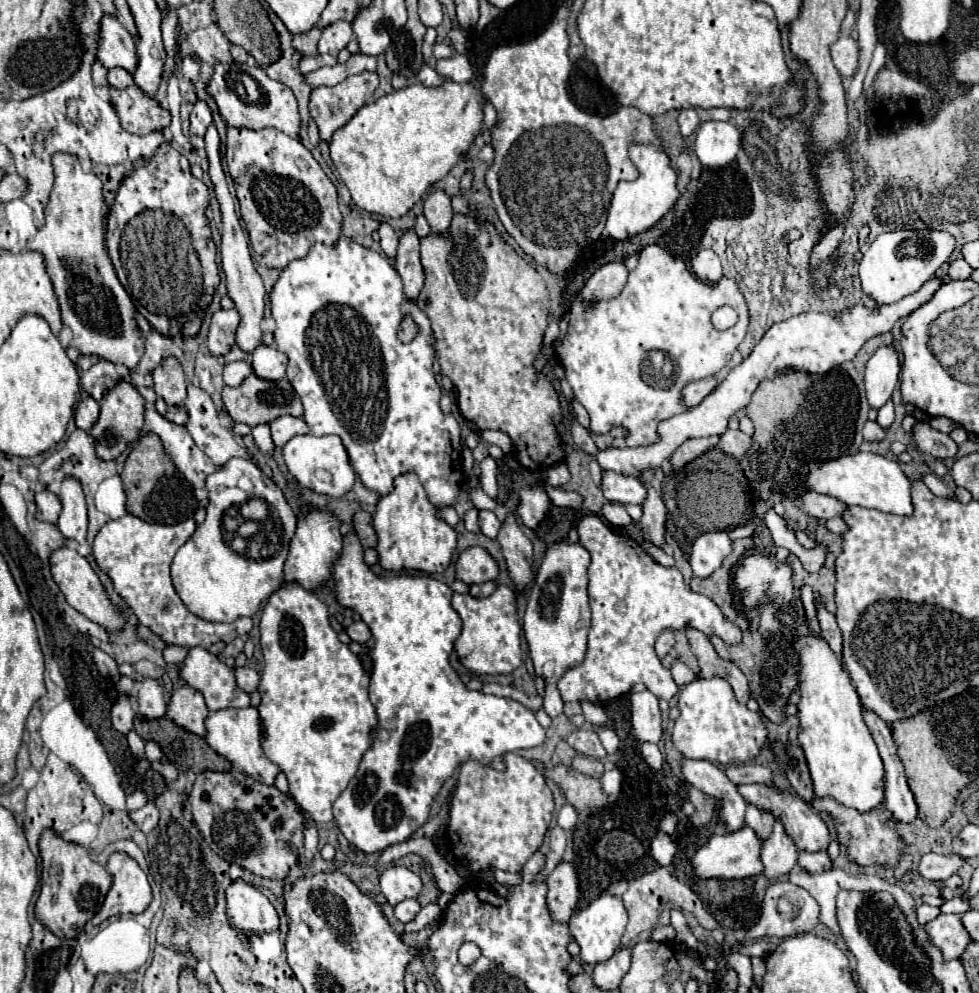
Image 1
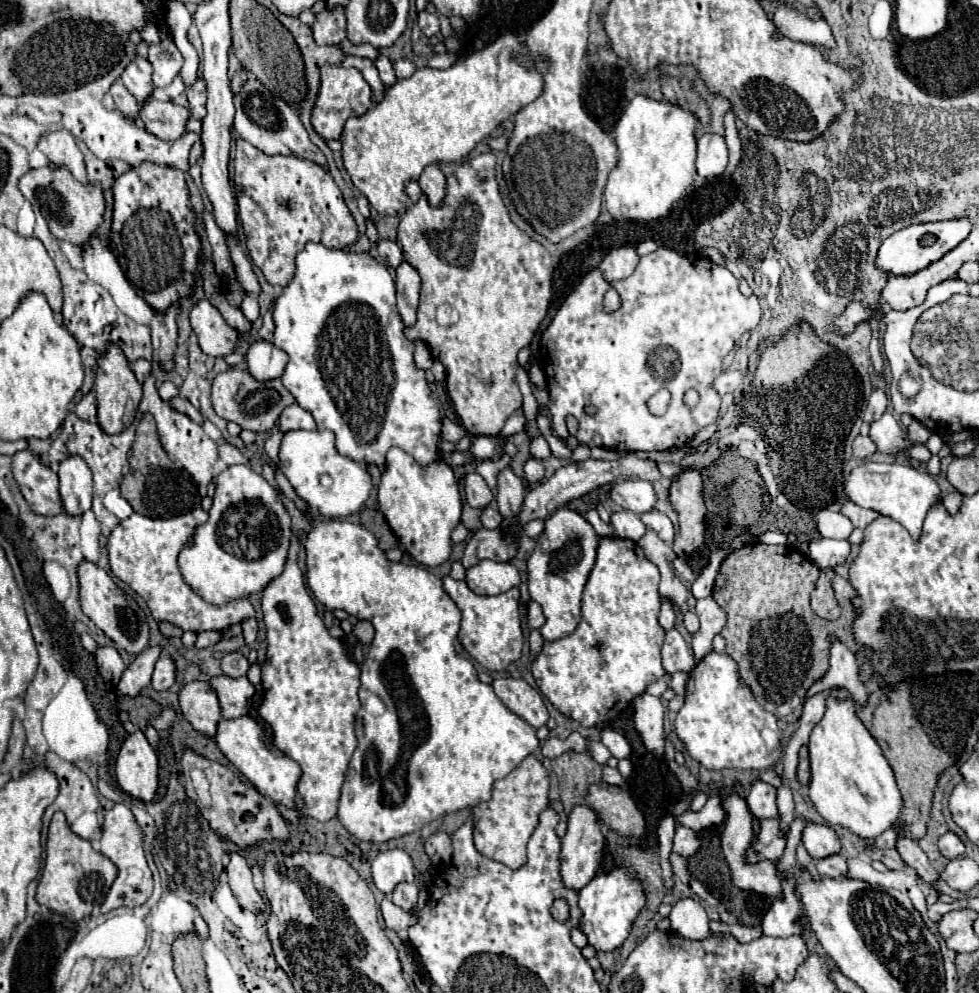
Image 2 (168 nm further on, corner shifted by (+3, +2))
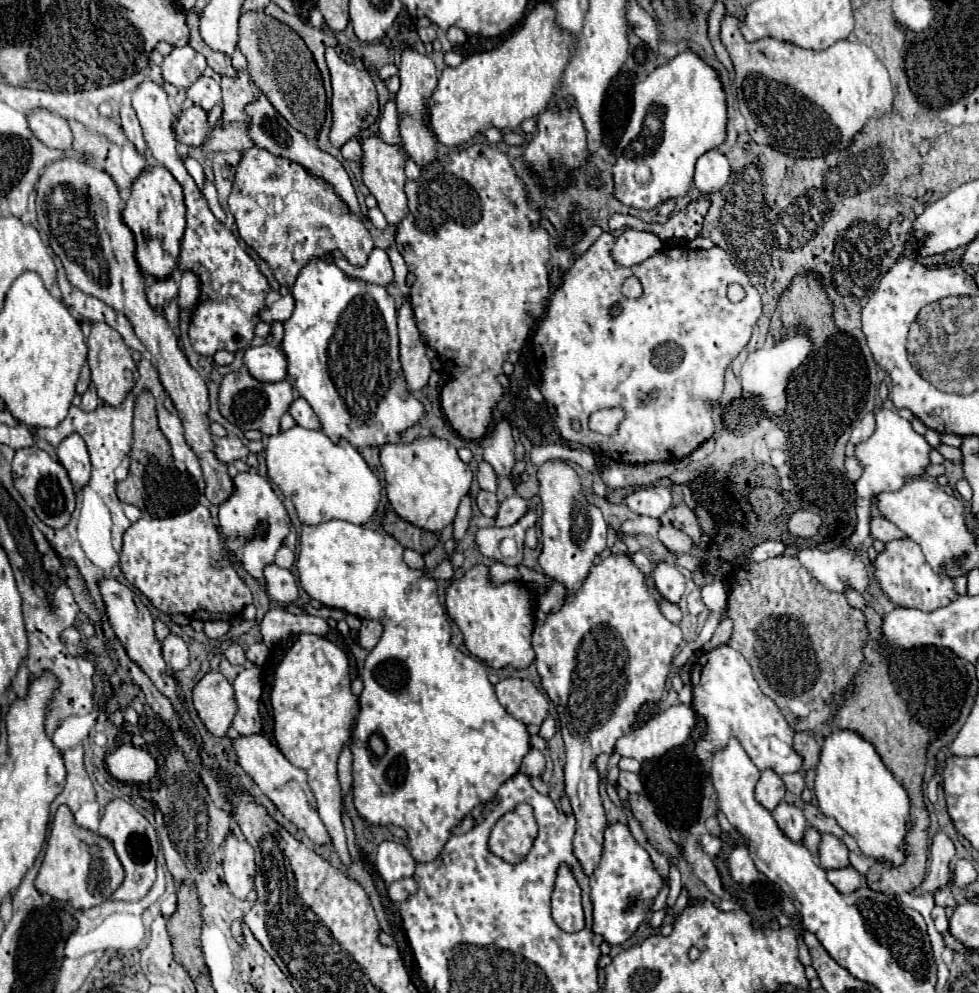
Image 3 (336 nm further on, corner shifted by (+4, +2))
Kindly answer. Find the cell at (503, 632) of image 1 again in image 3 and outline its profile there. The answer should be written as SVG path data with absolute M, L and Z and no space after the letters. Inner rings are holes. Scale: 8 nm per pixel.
M484 564L472 566L460 580L446 588L446 608L450 618L458 624L468 652L492 668L512 666L516 670L528 668L536 654L532 650L532 632L536 626L534 618L534 594L522 582L494 584L490 570Z

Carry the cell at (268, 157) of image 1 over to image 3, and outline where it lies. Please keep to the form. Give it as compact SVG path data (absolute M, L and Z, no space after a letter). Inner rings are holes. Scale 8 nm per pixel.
M256 146L242 154L236 168L230 212L236 218L242 240L268 262L280 286L292 288L300 268L312 258L338 250L352 266L364 266L374 248L362 220L346 208L328 182L314 178L300 164Z

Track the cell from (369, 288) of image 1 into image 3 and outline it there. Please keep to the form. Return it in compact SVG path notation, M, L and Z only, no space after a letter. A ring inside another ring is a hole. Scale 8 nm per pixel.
M314 258L302 268L296 284L292 286L292 296L296 300L296 308L284 322L286 334L282 348L288 358L288 374L294 376L298 394L308 400L320 418L322 430L332 440L346 438L356 448L400 442L402 432L418 424L418 420L424 416L424 406L406 388L402 376L398 358L398 330L394 324L396 306L386 288L352 278L336 264L326 264Z

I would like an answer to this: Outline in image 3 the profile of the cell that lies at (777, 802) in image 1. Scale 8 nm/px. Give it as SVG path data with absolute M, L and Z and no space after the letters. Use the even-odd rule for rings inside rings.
M822 834L822 842L820 842L820 864L822 864L824 870L850 866L848 848L844 846L844 842L840 838L836 838L832 834Z

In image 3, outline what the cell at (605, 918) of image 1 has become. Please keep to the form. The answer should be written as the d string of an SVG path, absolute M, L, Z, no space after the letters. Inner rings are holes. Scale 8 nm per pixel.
M614 822L606 826L600 862L590 876L590 888L594 904L594 932L600 934L610 946L624 944L644 922L646 912L662 888L662 876L652 864L650 854L634 840L626 824Z

